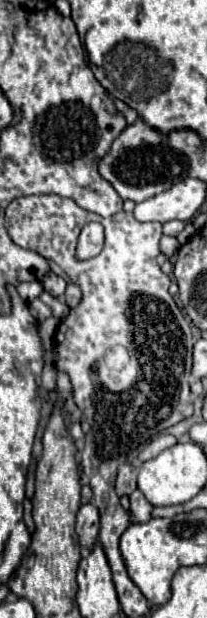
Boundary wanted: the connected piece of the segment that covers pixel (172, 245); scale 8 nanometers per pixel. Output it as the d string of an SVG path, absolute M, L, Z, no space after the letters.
M162 236L162 240L160 240L160 250L162 250L162 254L166 256L166 258L172 258L176 252L178 252L178 240L174 238L174 236Z

